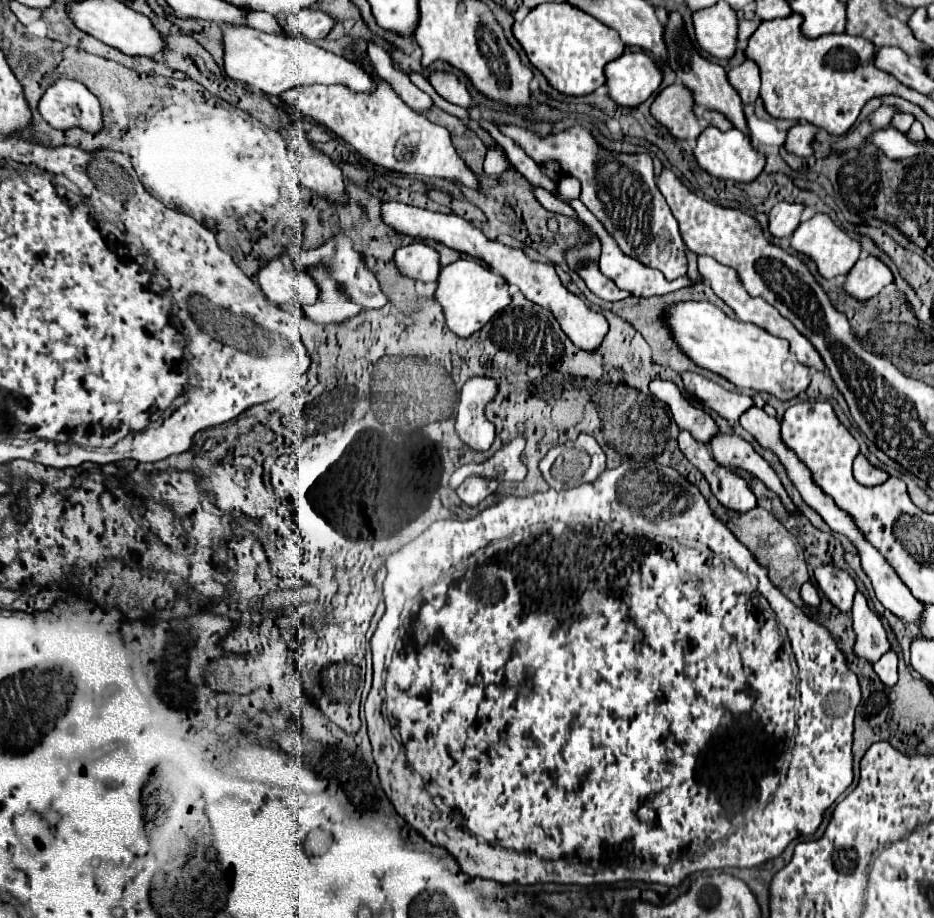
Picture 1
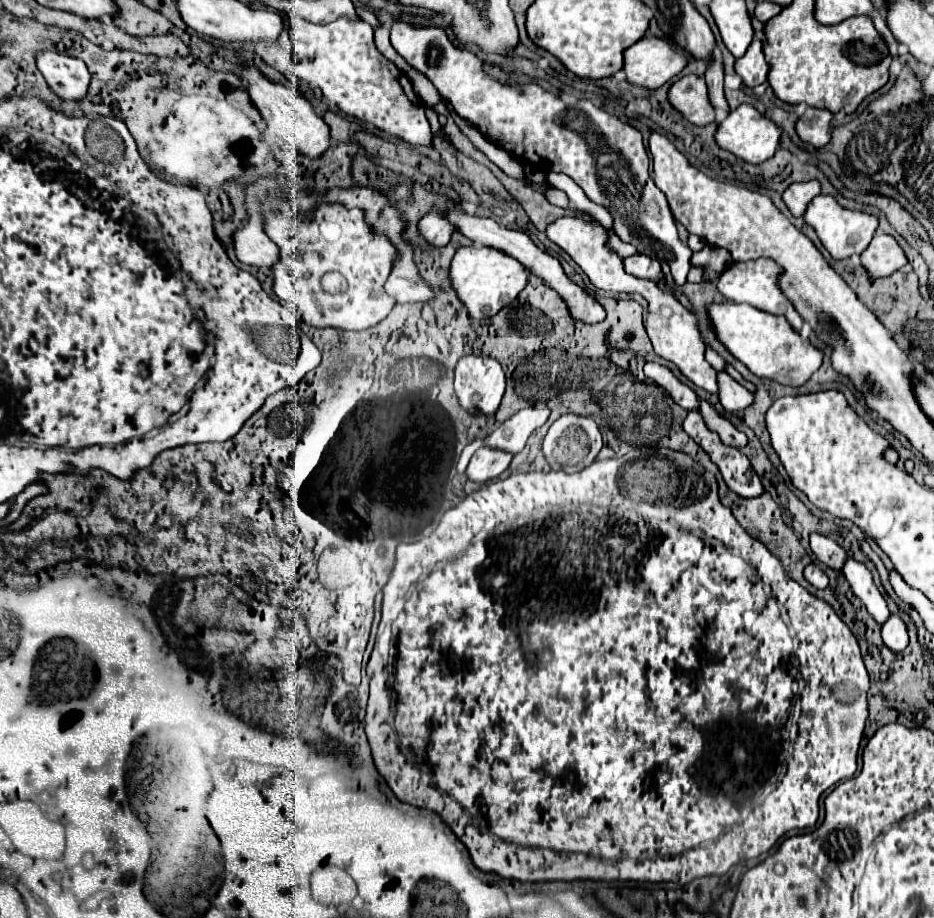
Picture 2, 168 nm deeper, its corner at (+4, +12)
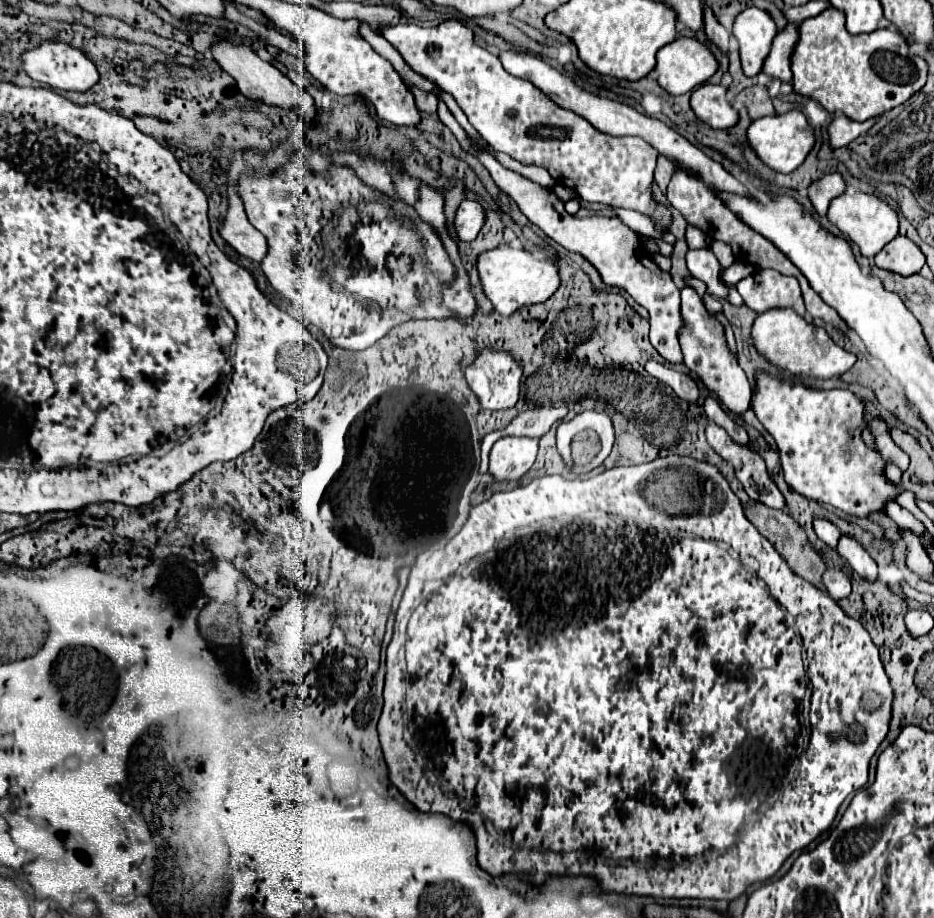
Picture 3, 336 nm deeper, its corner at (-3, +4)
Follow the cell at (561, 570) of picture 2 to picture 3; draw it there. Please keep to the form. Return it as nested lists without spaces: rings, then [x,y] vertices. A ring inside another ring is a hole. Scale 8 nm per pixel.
[[[666,456],[666,458],[658,458],[654,462],[640,464],[640,466],[610,468],[610,470],[606,470],[606,472],[594,476],[594,478],[586,478],[586,480],[578,480],[578,478],[566,480],[562,476],[542,476],[542,478],[532,480],[528,486],[518,486],[510,492],[496,492],[492,498],[488,498],[486,502],[472,508],[470,518],[464,524],[464,528],[442,550],[422,552],[418,556],[416,564],[412,566],[410,582],[408,582],[408,588],[404,590],[404,596],[402,596],[402,602],[400,602],[400,608],[398,608],[398,614],[396,614],[394,638],[388,646],[388,658],[386,658],[384,710],[382,710],[380,722],[377,724],[377,730],[380,734],[380,744],[382,744],[382,750],[384,750],[384,760],[388,764],[392,784],[420,812],[440,812],[440,814],[450,816],[452,820],[466,822],[474,830],[476,840],[478,840],[478,864],[480,864],[482,870],[486,870],[492,876],[518,872],[518,874],[524,874],[524,876],[530,874],[530,878],[536,884],[540,884],[540,882],[544,882],[544,878],[548,874],[572,874],[572,876],[586,874],[586,876],[596,876],[600,880],[600,886],[602,886],[604,892],[654,896],[654,898],[736,900],[756,880],[762,882],[762,880],[772,878],[782,868],[786,858],[790,858],[798,850],[804,850],[814,838],[818,838],[824,830],[830,828],[830,824],[836,818],[842,802],[868,782],[870,760],[888,734],[890,718],[892,718],[890,678],[884,670],[878,648],[872,642],[866,628],[858,620],[850,618],[838,606],[838,602],[832,600],[826,592],[818,590],[816,586],[812,586],[810,582],[806,582],[804,578],[800,578],[798,574],[794,574],[788,568],[786,560],[776,552],[776,548],[744,516],[742,502],[730,490],[726,478],[714,466],[700,462],[700,460],[694,460],[694,458],[688,458],[688,456]],[[664,508],[670,508],[670,514],[658,512],[658,510],[664,510]],[[682,512],[686,512],[686,514],[682,514]],[[412,612],[414,612],[414,616],[412,616]],[[786,612],[794,618],[794,628],[792,628],[792,622],[788,620]],[[558,618],[560,618],[560,626],[558,626]],[[408,620],[410,620],[410,624],[408,624]],[[572,620],[578,622],[578,626],[572,626],[570,624]],[[580,622],[582,622],[582,626],[580,626]],[[406,626],[408,626],[408,638],[406,638]],[[798,636],[800,636],[802,642],[798,640]],[[404,644],[406,644],[406,650],[404,650]],[[802,646],[806,648],[808,670],[804,670],[804,664],[802,664]],[[406,670],[408,670],[408,680],[406,680]],[[736,670],[738,670],[738,678],[736,678]],[[404,680],[406,680],[406,684],[404,684]],[[808,702],[810,702],[809,712]],[[806,716],[808,716],[808,722],[810,722],[810,744],[804,750],[804,744],[800,744],[800,736],[804,734],[802,730],[808,730]]]

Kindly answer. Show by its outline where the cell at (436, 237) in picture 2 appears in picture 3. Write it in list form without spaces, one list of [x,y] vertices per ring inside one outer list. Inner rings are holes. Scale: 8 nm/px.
[[[464,200],[456,212],[456,236],[472,242],[486,222],[486,210],[480,202]]]

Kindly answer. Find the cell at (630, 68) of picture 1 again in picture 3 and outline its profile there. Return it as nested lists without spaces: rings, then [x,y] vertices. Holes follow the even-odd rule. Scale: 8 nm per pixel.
[[[678,38],[672,44],[660,48],[658,64],[654,68],[660,86],[674,96],[686,94],[686,92],[694,90],[696,86],[704,84],[716,70],[718,70],[718,60],[716,60],[714,52],[708,48],[706,42],[700,42],[696,38]]]

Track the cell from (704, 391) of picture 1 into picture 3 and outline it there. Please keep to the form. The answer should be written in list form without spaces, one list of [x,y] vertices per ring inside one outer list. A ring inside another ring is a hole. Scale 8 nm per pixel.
[[[444,102],[438,104],[438,118],[454,132],[454,136],[460,140],[460,144],[462,144],[462,148],[466,152],[470,152],[470,154],[474,154],[474,156],[480,158],[480,162],[492,174],[496,186],[502,192],[506,192],[520,206],[522,214],[532,224],[536,224],[540,230],[544,230],[552,240],[556,240],[558,244],[562,244],[566,250],[578,252],[586,260],[590,260],[596,266],[596,270],[600,272],[604,284],[618,286],[618,288],[626,290],[640,306],[644,306],[648,310],[648,314],[650,314],[650,342],[652,342],[652,346],[668,362],[672,362],[672,364],[682,362],[682,350],[680,350],[680,344],[678,344],[678,328],[682,326],[680,290],[672,282],[670,272],[664,272],[664,270],[660,270],[656,266],[654,258],[646,252],[644,242],[640,240],[640,236],[634,230],[630,230],[616,216],[602,216],[602,214],[594,214],[594,216],[588,216],[588,218],[574,218],[574,216],[570,216],[564,210],[562,200],[550,188],[544,188],[544,186],[540,186],[540,184],[536,184],[536,182],[520,176],[518,172],[512,172],[512,170],[504,168],[490,154],[486,154],[482,150],[476,150],[472,146],[472,142],[468,140],[468,134],[460,128],[460,124],[450,114],[450,110],[446,108]]]

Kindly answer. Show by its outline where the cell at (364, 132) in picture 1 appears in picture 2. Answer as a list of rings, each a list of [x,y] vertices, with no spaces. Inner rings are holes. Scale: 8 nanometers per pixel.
[[[291,16],[283,42],[297,50],[293,74],[311,88],[319,88],[321,94],[335,102],[343,114],[367,122],[407,144],[433,146],[433,132],[425,116],[425,104],[413,94],[407,76],[379,54],[373,42],[373,28],[367,22],[339,18],[331,24],[319,26],[301,16]]]

